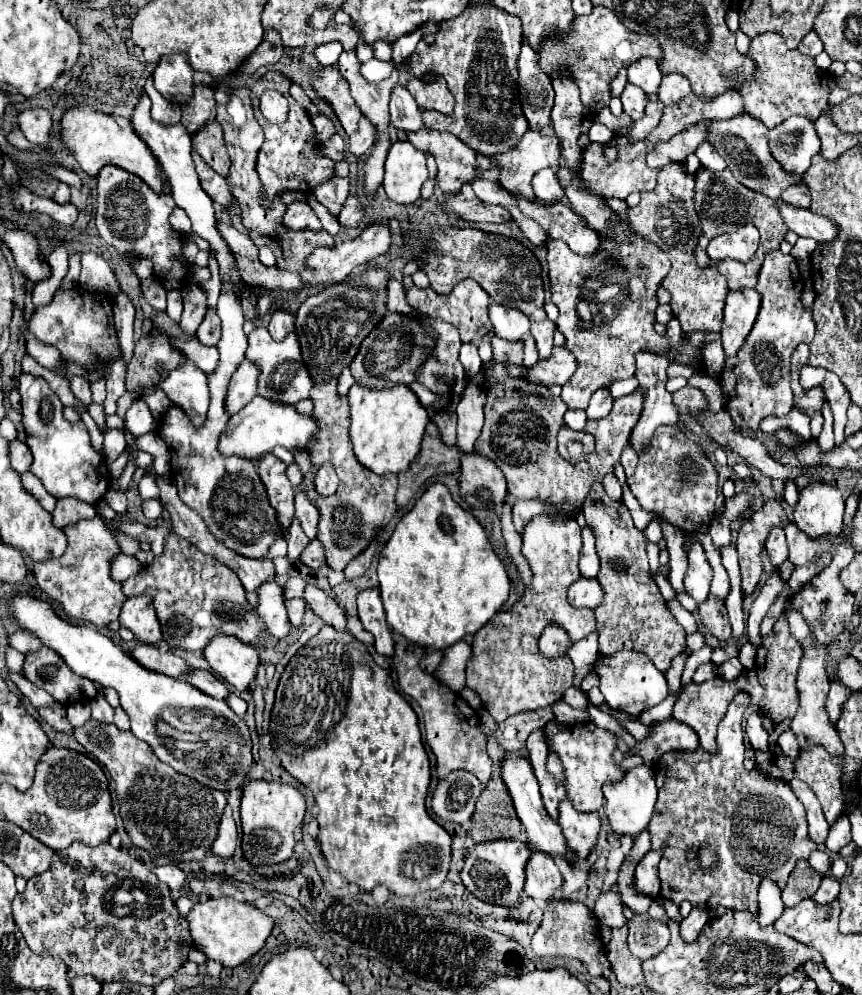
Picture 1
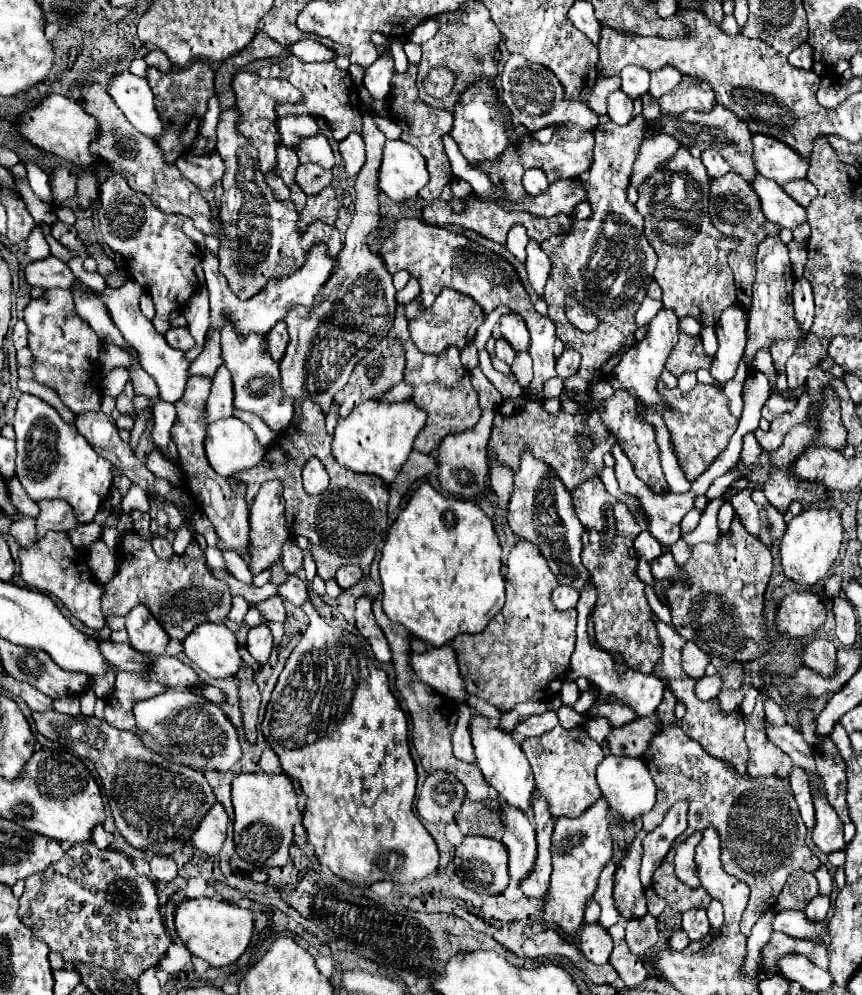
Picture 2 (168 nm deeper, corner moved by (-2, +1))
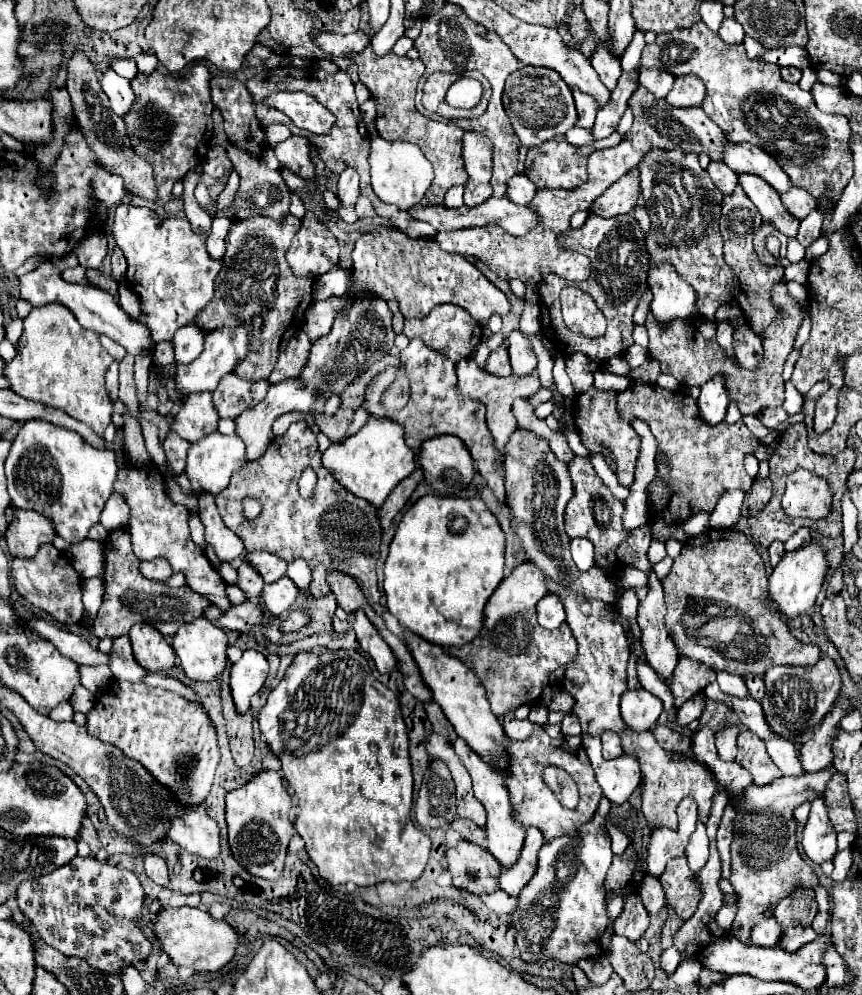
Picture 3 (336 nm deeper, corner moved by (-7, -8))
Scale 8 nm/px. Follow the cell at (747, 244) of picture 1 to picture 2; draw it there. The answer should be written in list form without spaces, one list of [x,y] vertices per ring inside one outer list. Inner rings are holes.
[[[682,147],[682,151],[678,151],[678,155],[670,159],[670,163],[666,163],[666,167],[660,167],[658,173],[650,175],[650,179],[646,179],[646,183],[638,187],[638,195],[640,197],[638,197],[636,209],[644,217],[646,239],[650,241],[650,245],[660,257],[660,263],[654,271],[654,281],[664,291],[664,297],[662,297],[664,309],[672,309],[678,317],[688,317],[688,315],[696,317],[704,327],[714,327],[722,311],[736,303],[736,287],[732,281],[728,255],[738,247],[738,243],[732,237],[726,237],[720,231],[716,231],[710,221],[696,223],[696,211],[704,207],[696,203],[706,201],[706,167],[702,165],[700,159],[692,157],[686,147]]]

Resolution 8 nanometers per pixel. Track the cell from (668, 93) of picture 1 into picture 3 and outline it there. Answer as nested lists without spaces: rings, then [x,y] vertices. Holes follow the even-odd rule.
[[[641,68],[641,74],[639,74],[639,84],[645,86],[657,100],[667,96],[673,80],[675,80],[675,76],[671,76],[669,72],[663,72],[659,68]]]

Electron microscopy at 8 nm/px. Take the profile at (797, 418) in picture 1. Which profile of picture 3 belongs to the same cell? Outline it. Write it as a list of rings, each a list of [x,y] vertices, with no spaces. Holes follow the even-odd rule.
[[[761,408],[761,412],[757,414],[757,418],[767,426],[767,428],[775,428],[779,422],[787,420],[787,414],[783,408]]]

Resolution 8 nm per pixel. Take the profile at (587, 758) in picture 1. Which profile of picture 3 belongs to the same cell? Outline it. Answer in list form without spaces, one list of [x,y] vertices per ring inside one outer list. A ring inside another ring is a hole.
[[[539,728],[535,730],[529,738],[521,740],[521,742],[513,742],[513,740],[507,740],[505,742],[505,754],[509,756],[509,762],[505,766],[505,784],[507,784],[507,790],[509,790],[509,796],[511,796],[511,808],[513,808],[513,818],[523,824],[525,828],[529,826],[535,826],[541,830],[545,842],[551,842],[553,838],[559,838],[559,836],[573,836],[585,822],[591,820],[591,816],[595,814],[597,810],[597,804],[599,804],[599,798],[601,798],[601,788],[595,780],[595,774],[593,774],[593,768],[587,760],[587,754],[583,748],[577,748],[577,750],[567,750],[565,744],[561,746],[553,746],[549,742],[549,736]],[[549,764],[555,764],[559,768],[563,768],[567,774],[573,776],[573,780],[577,782],[579,786],[579,806],[575,810],[567,810],[559,804],[559,800],[555,800],[555,796],[551,796],[549,788],[543,784],[543,768],[549,766]]]

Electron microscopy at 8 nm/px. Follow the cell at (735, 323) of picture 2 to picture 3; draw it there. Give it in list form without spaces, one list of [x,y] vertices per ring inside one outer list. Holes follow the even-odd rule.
[[[715,376],[715,380],[709,380],[707,384],[701,386],[701,394],[697,398],[697,408],[699,408],[699,418],[709,424],[715,426],[725,418],[727,412],[727,392],[723,392],[723,380],[719,380],[719,376]]]

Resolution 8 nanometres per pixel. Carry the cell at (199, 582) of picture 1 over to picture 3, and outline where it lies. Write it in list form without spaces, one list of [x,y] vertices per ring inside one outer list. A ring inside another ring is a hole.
[[[113,530],[109,538],[105,540],[105,574],[103,574],[103,584],[105,584],[105,596],[103,604],[99,608],[99,614],[95,618],[95,636],[97,638],[115,638],[129,634],[131,626],[137,622],[145,622],[159,630],[165,638],[173,636],[179,628],[181,622],[201,618],[203,610],[209,606],[203,596],[195,596],[189,588],[169,588],[163,582],[147,580],[139,572],[139,560],[131,552],[131,542],[127,536],[127,530]]]

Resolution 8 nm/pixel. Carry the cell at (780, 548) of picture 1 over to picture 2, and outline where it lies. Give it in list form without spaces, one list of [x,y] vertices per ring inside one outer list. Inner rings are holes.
[[[746,487],[744,491],[736,493],[734,499],[732,499],[732,507],[736,511],[736,515],[742,519],[746,531],[750,531],[752,535],[760,535],[764,523],[760,519],[760,513],[758,513],[758,505],[750,499],[750,493],[754,491],[756,487]]]

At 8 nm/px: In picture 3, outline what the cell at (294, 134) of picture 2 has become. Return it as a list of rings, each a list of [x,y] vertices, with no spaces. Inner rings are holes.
[[[269,124],[269,126],[265,126],[263,130],[265,130],[265,134],[267,134],[267,146],[269,146],[269,148],[275,148],[279,142],[283,142],[285,138],[291,136],[289,128],[283,126],[283,124]]]

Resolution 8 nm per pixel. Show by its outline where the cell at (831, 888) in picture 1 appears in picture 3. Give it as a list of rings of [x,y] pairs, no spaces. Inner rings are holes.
[[[795,926],[795,928],[785,928],[781,938],[779,938],[779,948],[783,948],[785,952],[795,952],[801,946],[809,944],[811,940],[815,940],[815,932],[813,928],[803,928],[803,926]]]

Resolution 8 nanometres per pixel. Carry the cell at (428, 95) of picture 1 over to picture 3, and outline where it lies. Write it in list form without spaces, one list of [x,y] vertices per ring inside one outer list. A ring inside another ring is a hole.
[[[371,44],[363,52],[347,54],[347,58],[357,64],[359,80],[365,84],[371,98],[377,100],[375,128],[379,136],[385,140],[413,142],[423,150],[425,158],[433,164],[433,170],[435,170],[435,180],[431,188],[425,192],[425,198],[429,200],[429,204],[443,204],[443,196],[451,186],[467,182],[467,172],[463,164],[463,130],[455,124],[443,124],[443,122],[425,118],[415,108],[415,88],[419,78],[425,72],[423,62],[399,58],[393,52],[387,52],[385,56],[377,56]]]

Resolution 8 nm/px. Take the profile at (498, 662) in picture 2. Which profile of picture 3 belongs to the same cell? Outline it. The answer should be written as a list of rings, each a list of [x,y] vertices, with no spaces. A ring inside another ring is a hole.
[[[523,562],[515,566],[487,602],[483,612],[483,630],[479,636],[467,646],[451,648],[451,654],[467,664],[467,668],[483,682],[495,716],[519,706],[515,716],[521,720],[527,718],[531,704],[525,702],[537,702],[541,698],[541,688],[549,684],[549,674],[575,658],[577,644],[567,624],[561,624],[557,630],[545,630],[537,624],[535,604],[545,594],[547,588],[543,588],[543,572],[535,564]]]

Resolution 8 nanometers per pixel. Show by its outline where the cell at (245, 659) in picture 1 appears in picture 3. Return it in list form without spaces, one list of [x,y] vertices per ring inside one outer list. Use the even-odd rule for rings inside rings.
[[[195,618],[191,622],[181,624],[171,640],[171,646],[177,654],[181,668],[185,670],[187,678],[191,678],[191,680],[213,680],[223,672],[223,668],[227,664],[227,656],[225,656],[227,634],[205,618]]]

